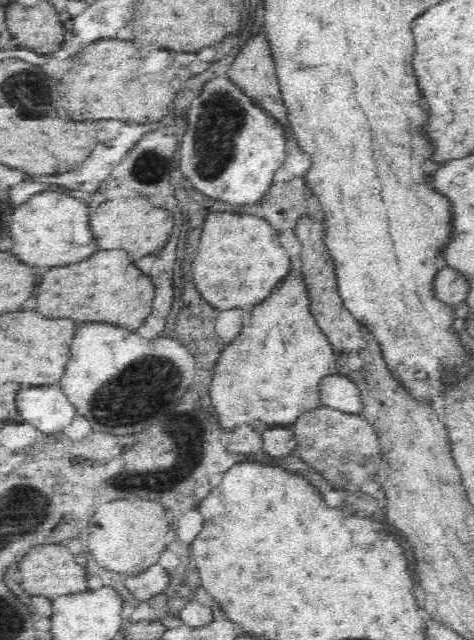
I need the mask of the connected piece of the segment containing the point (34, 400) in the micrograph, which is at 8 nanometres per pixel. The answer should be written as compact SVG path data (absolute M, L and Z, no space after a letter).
M60 384L34 386L18 392L16 406L22 418L42 434L58 434L76 416L76 408L62 394Z

